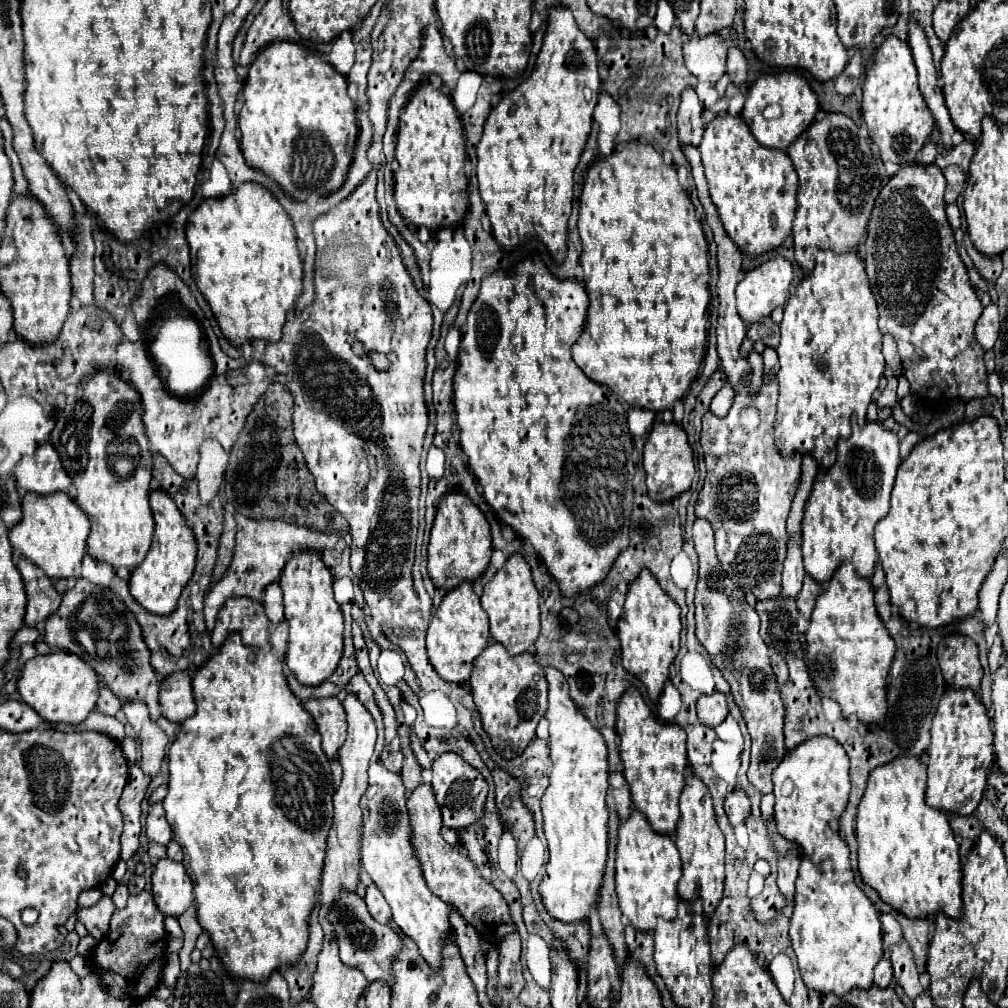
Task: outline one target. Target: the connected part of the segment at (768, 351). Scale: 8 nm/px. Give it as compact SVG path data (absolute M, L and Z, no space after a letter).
M766 347L762 353L764 377L767 379L769 375L774 375L778 364L778 355L776 349Z

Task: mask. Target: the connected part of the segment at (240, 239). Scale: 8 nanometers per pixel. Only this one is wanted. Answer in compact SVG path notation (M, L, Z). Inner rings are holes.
M245 183L233 189L229 195L203 201L189 215L187 243L191 249L193 279L207 303L211 305L223 335L239 347L247 339L279 341L287 313L295 307L295 299L301 295L303 289L303 267L293 223L281 203L275 199L275 195L263 185Z

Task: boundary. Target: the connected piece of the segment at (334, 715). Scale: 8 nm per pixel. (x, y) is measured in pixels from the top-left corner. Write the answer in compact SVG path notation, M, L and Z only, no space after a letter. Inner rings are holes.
M323 697L323 699L307 699L303 707L313 715L317 729L323 737L323 751L327 757L337 757L341 743L345 741L347 719L337 697Z

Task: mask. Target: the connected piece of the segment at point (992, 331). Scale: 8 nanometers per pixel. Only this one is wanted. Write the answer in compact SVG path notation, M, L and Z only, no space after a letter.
M989 303L979 321L977 321L977 327L975 327L975 337L977 341L981 343L981 347L987 351L995 345L997 341L997 333L999 333L999 309L997 309L997 303Z

